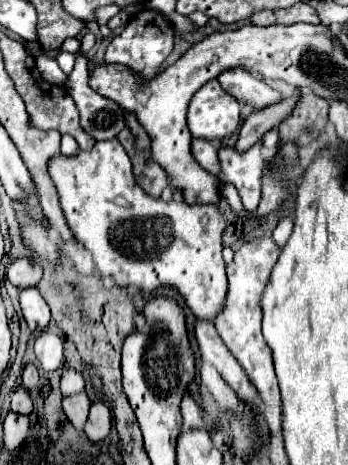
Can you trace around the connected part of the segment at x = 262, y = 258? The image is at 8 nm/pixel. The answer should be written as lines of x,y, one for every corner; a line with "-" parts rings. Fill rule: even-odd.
256,238
256,240
246,242
240,250
236,250
234,260
226,266
226,272
228,272
226,304
224,304
222,314
214,320
216,330
218,330
220,338
224,340
226,348
242,364
248,378
260,392
260,398
266,406
266,422
270,426
270,434
282,432
282,428
280,428
282,402
280,402
280,388
278,388
274,364
272,364
272,350
268,348
268,344
262,336
262,330
260,330
260,322
262,322
260,296
268,284
268,276
272,274
276,258
280,258
280,252
282,252
282,248
276,246
276,242
272,238
-
268,406
276,406
276,408
268,408

